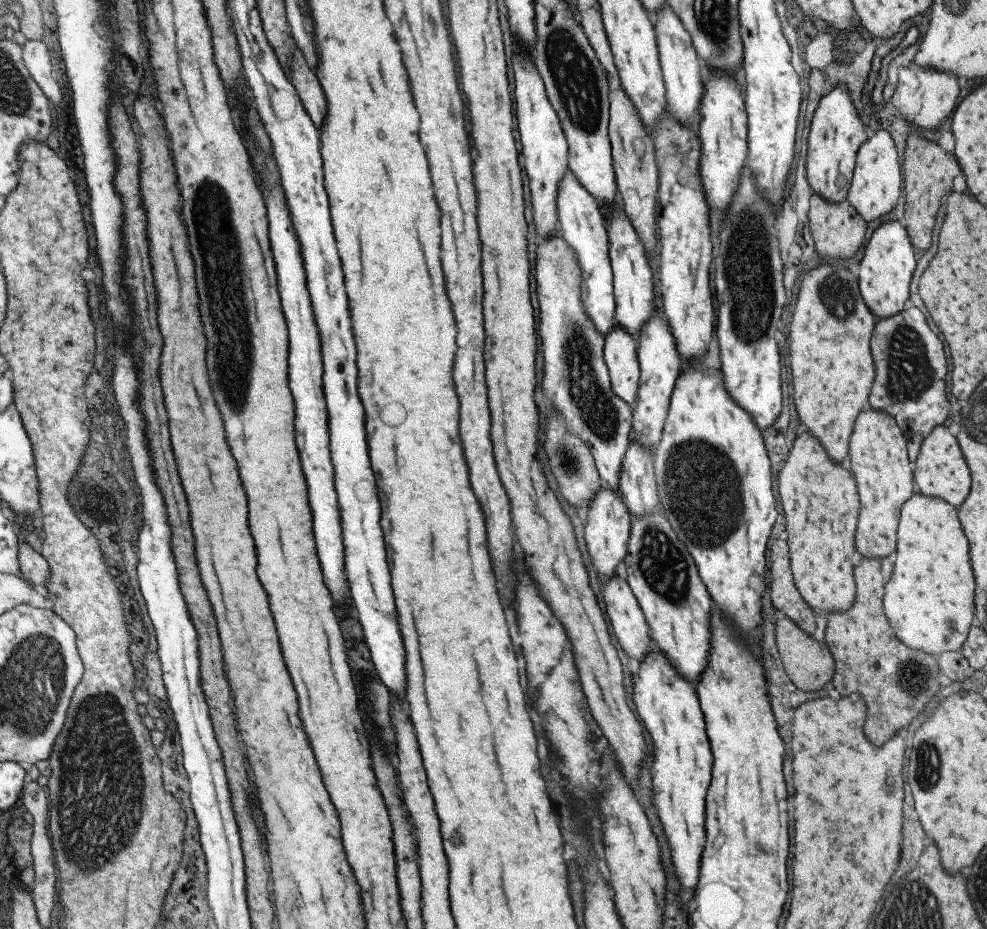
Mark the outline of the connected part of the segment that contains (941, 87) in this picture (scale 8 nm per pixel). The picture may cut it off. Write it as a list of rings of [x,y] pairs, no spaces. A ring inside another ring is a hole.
[[[913,62],[906,67],[898,67],[896,72],[898,79],[890,101],[897,108],[899,116],[908,122],[913,130],[924,135],[927,130],[937,130],[941,120],[945,120],[954,111],[959,96],[959,81],[930,69],[920,71]]]

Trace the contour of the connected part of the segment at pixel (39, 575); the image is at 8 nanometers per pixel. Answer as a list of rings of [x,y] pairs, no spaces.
[[[18,542],[18,567],[23,578],[39,592],[45,590],[50,570],[47,561],[23,542]]]

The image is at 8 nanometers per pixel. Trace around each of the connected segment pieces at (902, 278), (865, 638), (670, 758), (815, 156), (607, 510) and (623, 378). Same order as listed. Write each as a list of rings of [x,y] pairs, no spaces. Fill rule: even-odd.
[[[897,221],[879,226],[863,248],[856,278],[863,302],[877,320],[895,316],[908,304],[908,286],[916,267],[917,253],[913,252],[906,230]]]
[[[887,557],[877,560],[863,560],[853,568],[853,578],[857,586],[855,602],[849,610],[840,613],[829,613],[824,630],[824,643],[834,660],[834,676],[832,685],[841,698],[851,693],[862,696],[866,707],[863,734],[869,744],[883,746],[893,734],[905,732],[905,726],[923,710],[926,702],[944,686],[944,678],[938,667],[937,657],[910,649],[903,644],[892,631],[882,609],[882,596],[886,582],[892,573],[892,563]]]
[[[653,646],[633,674],[633,704],[645,730],[649,730],[653,746],[653,806],[671,846],[671,862],[681,882],[681,900],[687,902],[691,898],[689,888],[697,882],[699,856],[705,844],[703,800],[709,784],[711,752],[703,728],[703,716],[691,681],[685,680],[666,656]]]
[[[843,84],[834,86],[822,96],[810,120],[804,160],[807,184],[813,195],[831,204],[846,200],[846,192],[852,179],[857,149],[867,136],[863,132],[865,120],[861,120]]]
[[[602,484],[588,500],[584,540],[591,564],[595,567],[601,580],[609,578],[619,570],[621,560],[626,553],[626,542],[629,538],[630,514],[620,492]]]
[[[613,325],[604,336],[602,357],[615,396],[632,406],[636,402],[639,367],[636,341],[620,325]]]

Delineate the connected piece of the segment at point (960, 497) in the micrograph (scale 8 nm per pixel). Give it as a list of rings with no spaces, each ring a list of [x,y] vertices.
[[[937,425],[927,436],[924,436],[913,464],[912,475],[921,494],[942,498],[955,508],[966,499],[969,492],[969,470],[967,470],[956,437],[942,425]]]

